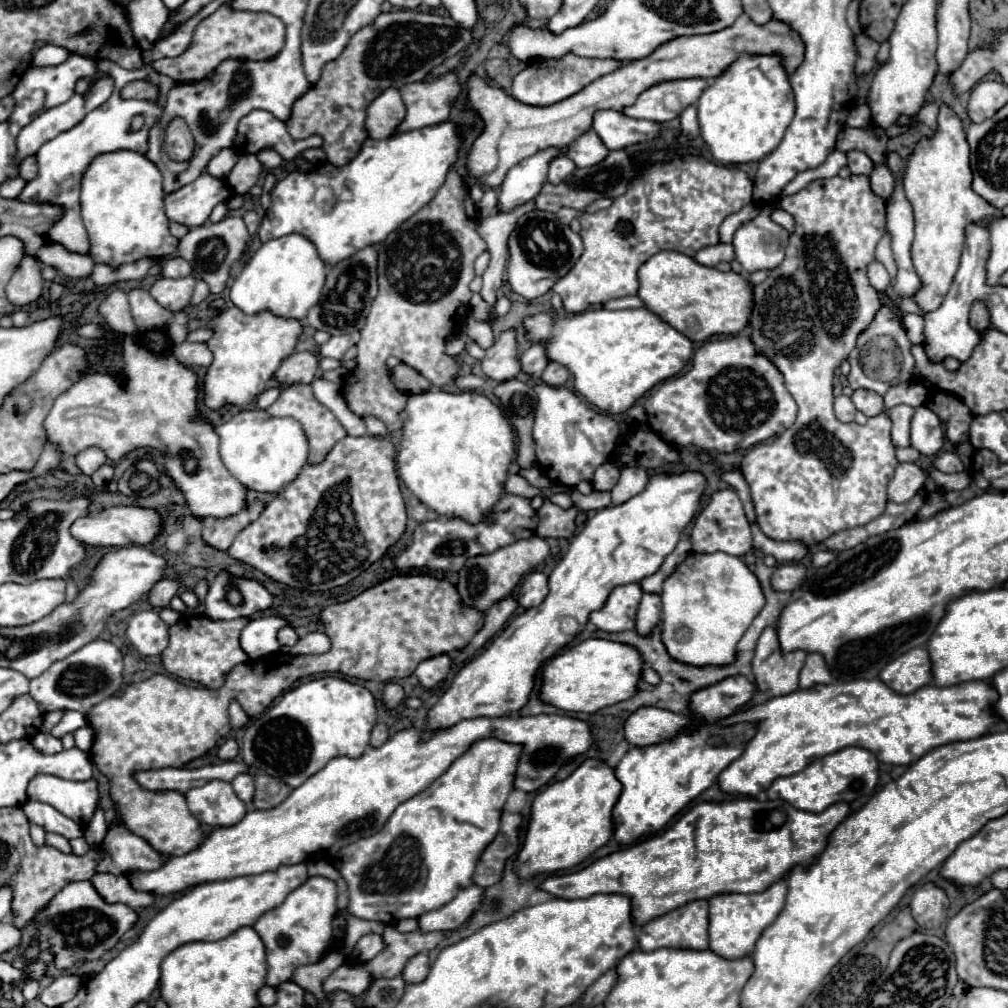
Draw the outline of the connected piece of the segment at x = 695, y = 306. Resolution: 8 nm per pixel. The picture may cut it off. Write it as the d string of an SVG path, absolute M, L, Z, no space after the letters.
M659 252L639 268L639 284L639 298L645 306L693 342L705 342L715 334L737 334L749 326L749 316L753 312L753 288L745 276L733 270L721 272L717 268L697 264L693 258L679 252Z

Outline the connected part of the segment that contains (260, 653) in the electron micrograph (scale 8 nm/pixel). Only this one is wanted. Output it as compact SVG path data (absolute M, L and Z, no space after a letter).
M263 616L251 620L241 632L241 648L249 654L249 658L263 658L281 650L277 642L277 632L285 628L289 622L281 616Z

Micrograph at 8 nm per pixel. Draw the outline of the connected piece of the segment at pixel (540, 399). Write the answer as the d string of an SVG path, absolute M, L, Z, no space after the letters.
M541 382L535 384L533 390L537 394L533 438L537 444L539 468L545 472L555 472L555 480L551 482L569 488L573 488L581 480L591 482L595 468L607 462L607 458L611 458L615 450L619 438L617 422L609 414L591 410L569 388L555 388Z

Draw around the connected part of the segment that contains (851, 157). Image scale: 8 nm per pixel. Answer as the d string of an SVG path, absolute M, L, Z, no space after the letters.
M853 150L847 153L849 170L851 174L865 174L869 176L873 170L873 162L867 154L861 151Z

